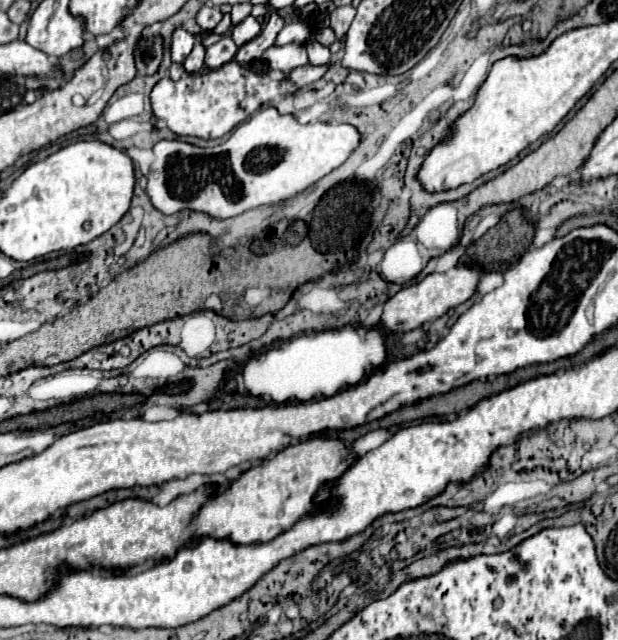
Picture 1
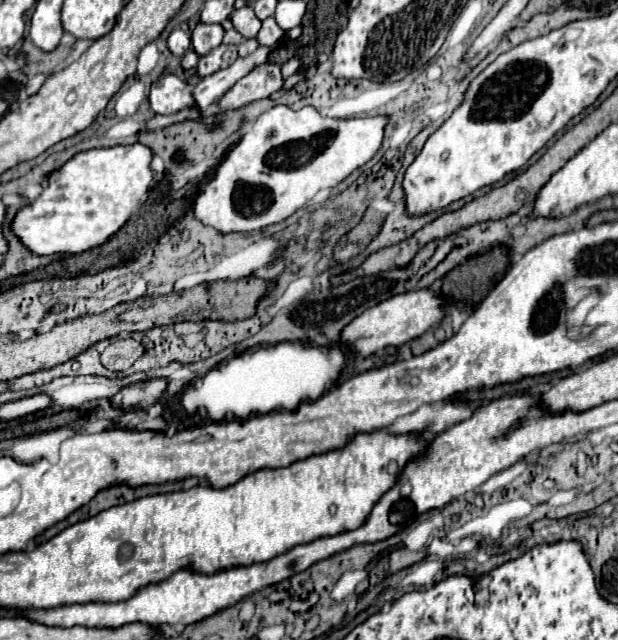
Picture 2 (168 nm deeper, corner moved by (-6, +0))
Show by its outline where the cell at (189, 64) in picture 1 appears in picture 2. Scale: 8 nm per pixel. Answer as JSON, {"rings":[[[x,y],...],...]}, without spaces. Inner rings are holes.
{"rings":[[[198,23],[196,29],[192,31],[192,47],[194,47],[196,55],[198,57],[208,55],[214,47],[218,47],[222,43],[222,35],[224,35],[222,25]]]}

